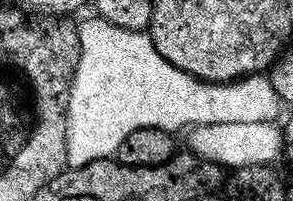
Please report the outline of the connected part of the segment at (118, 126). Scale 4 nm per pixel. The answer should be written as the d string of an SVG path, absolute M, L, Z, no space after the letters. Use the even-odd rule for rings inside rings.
M90 16L78 23L79 63L71 81L71 95L67 109L67 166L84 166L98 158L112 157L121 140L137 128L156 126L172 132L205 124L224 124L229 121L256 123L268 121L267 96L269 78L266 73L249 74L233 82L202 82L181 68L169 64L153 44L150 33L126 30L109 24L103 18Z

